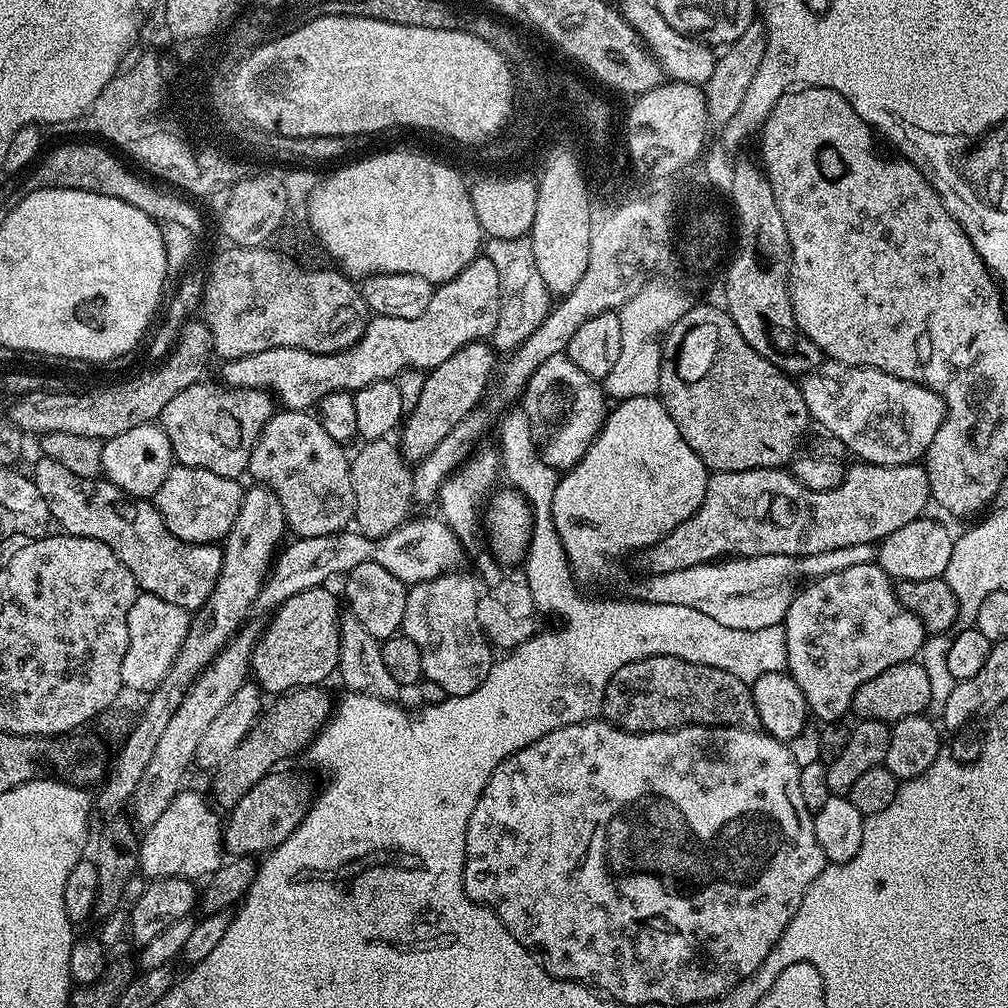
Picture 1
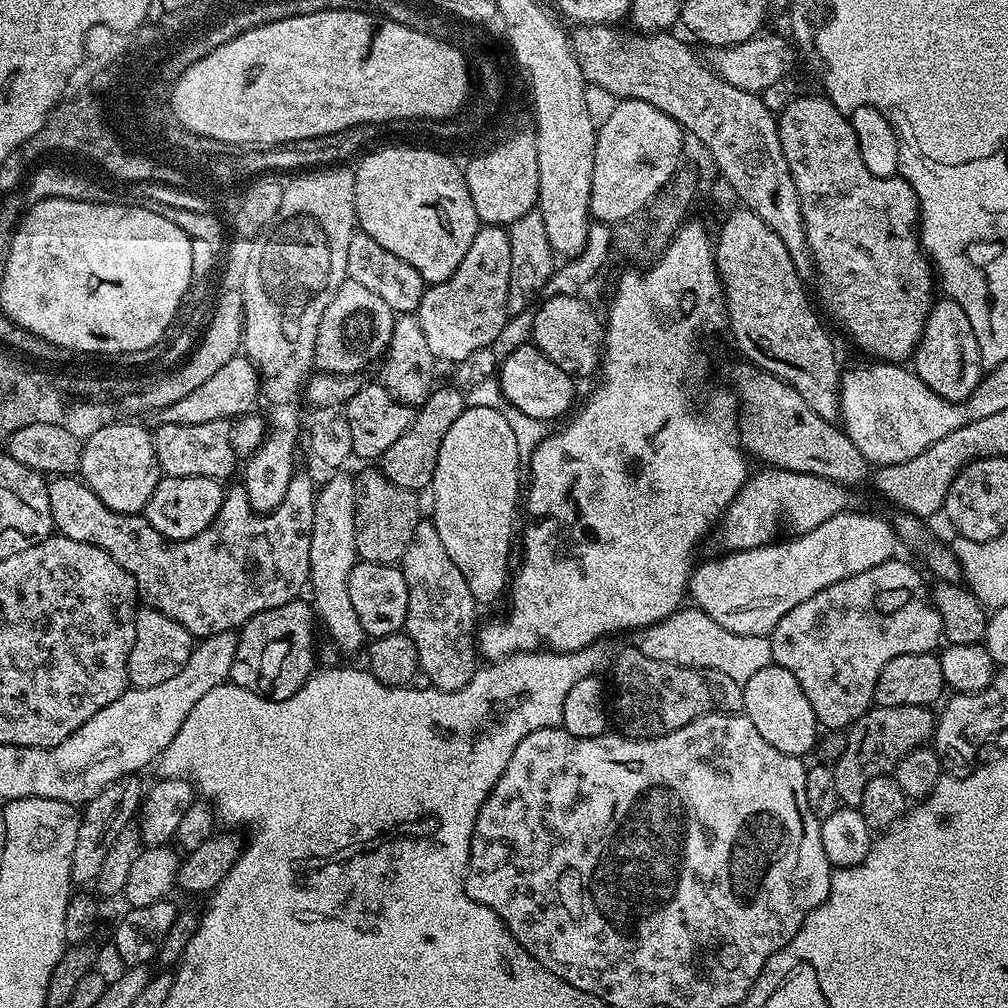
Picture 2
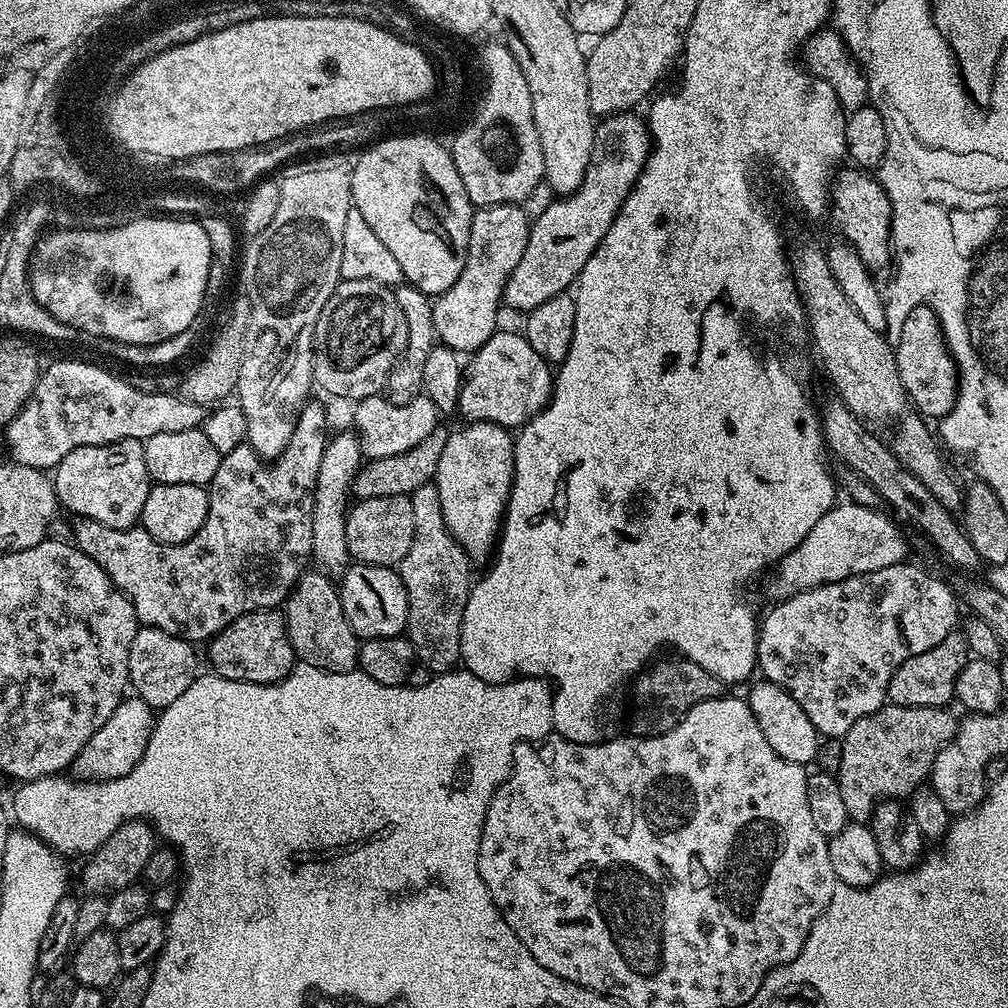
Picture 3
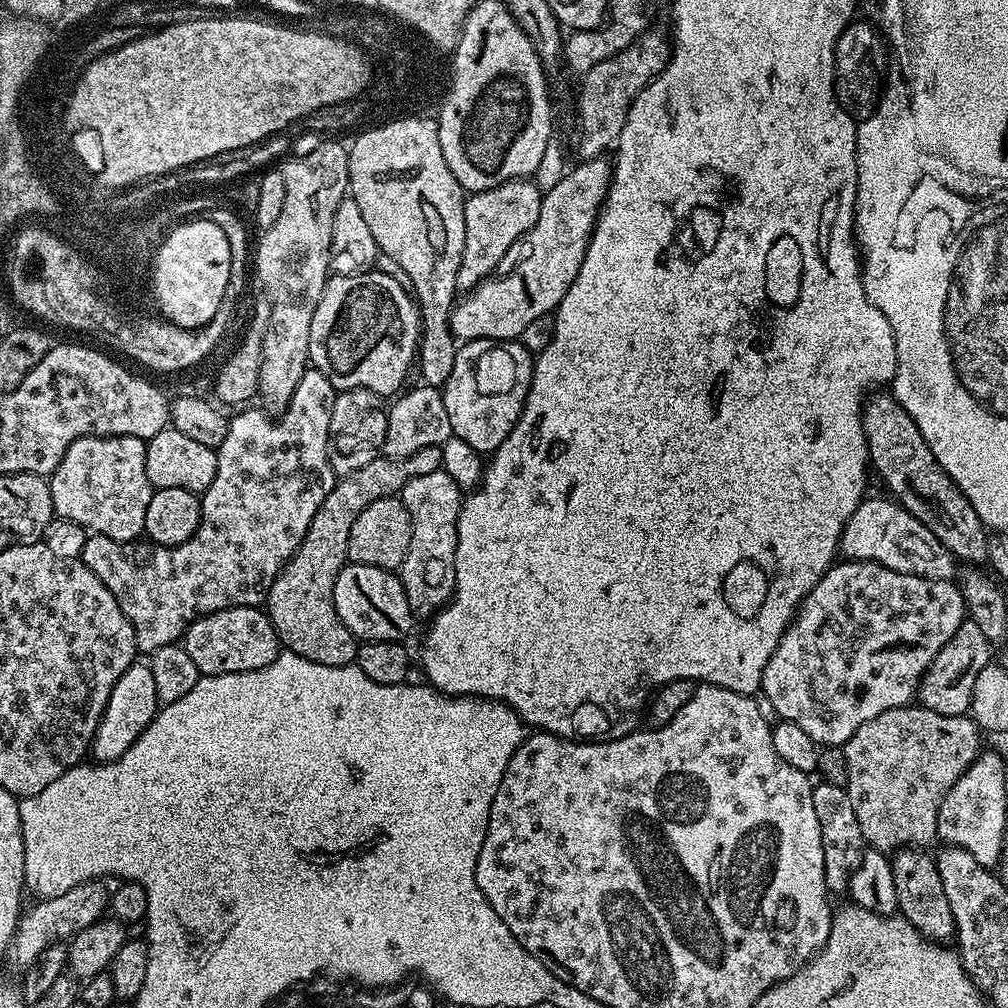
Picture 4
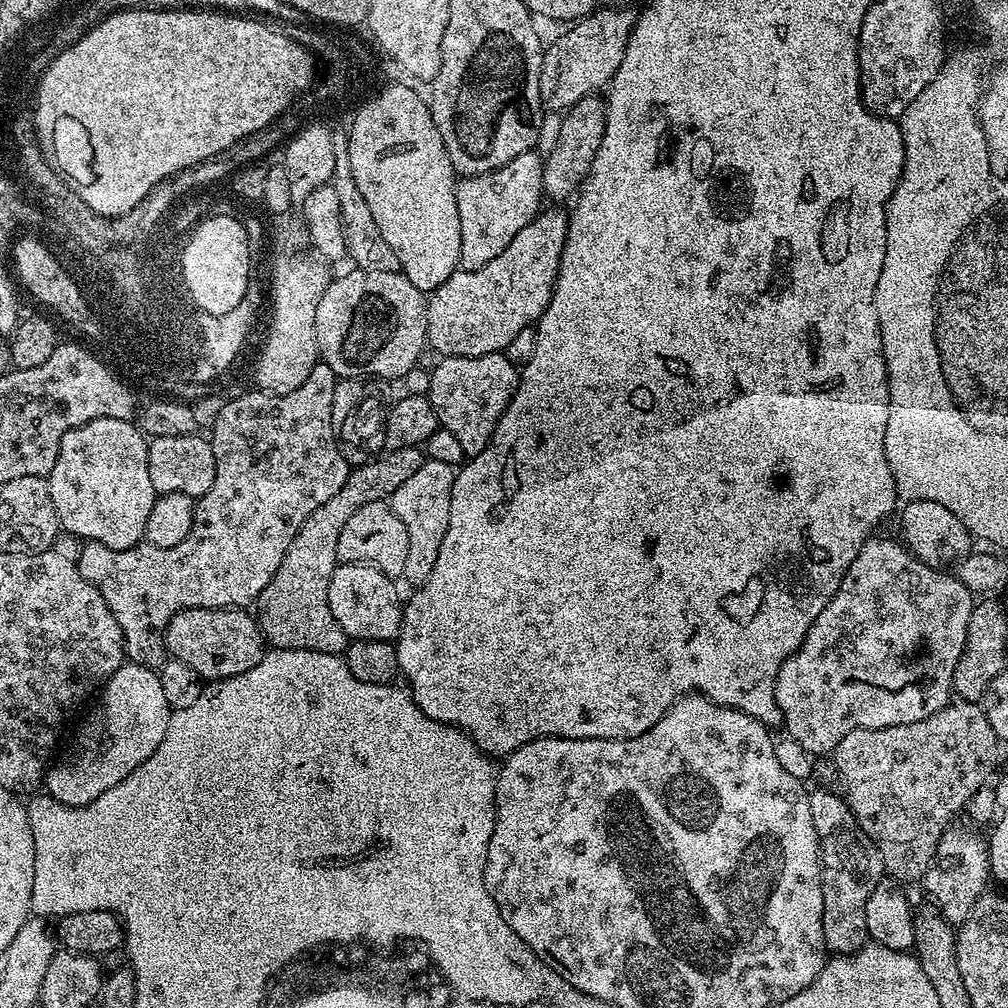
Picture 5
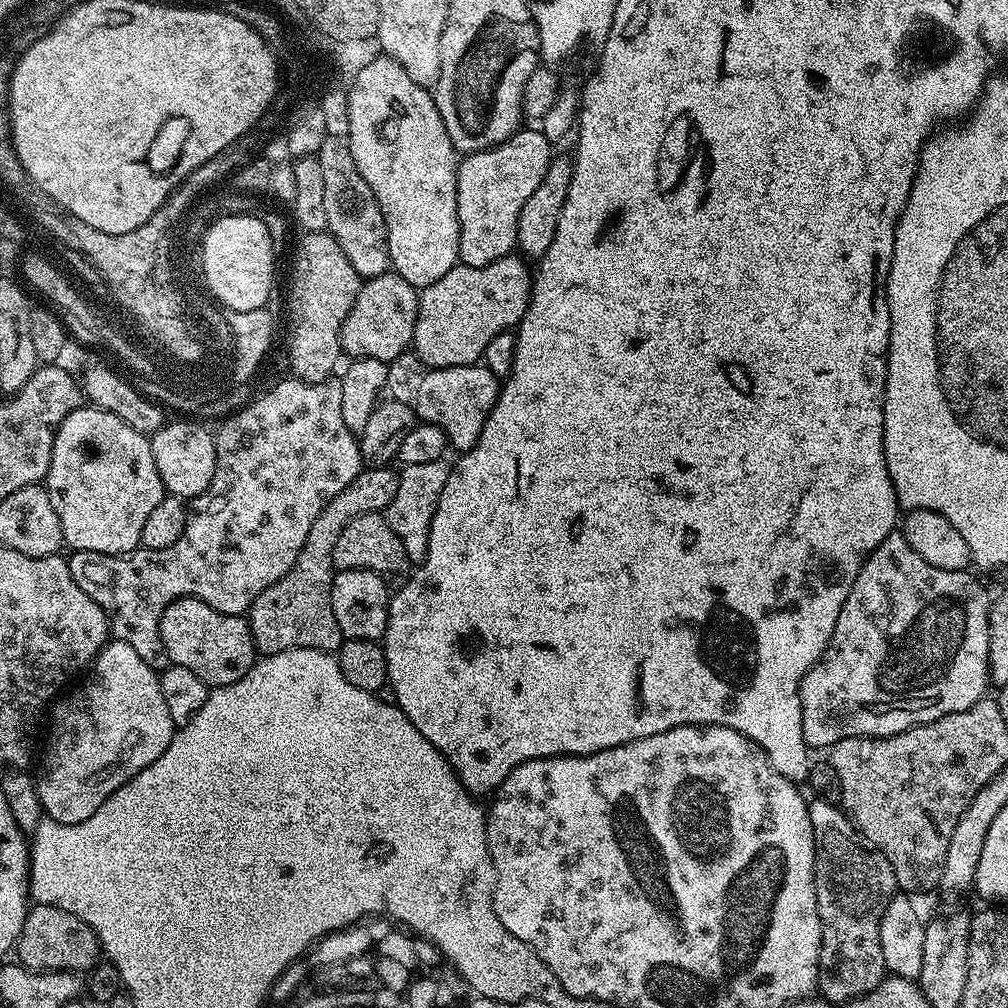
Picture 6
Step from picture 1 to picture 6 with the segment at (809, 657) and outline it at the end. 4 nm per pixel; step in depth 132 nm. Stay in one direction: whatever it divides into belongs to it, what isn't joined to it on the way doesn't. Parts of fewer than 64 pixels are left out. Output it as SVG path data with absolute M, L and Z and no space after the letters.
M896 530L866 557L850 598L842 602L842 614L826 650L800 683L802 734L809 749L828 750L842 738L893 736L985 699L984 691L990 688L990 592L988 596L970 573L936 569Z

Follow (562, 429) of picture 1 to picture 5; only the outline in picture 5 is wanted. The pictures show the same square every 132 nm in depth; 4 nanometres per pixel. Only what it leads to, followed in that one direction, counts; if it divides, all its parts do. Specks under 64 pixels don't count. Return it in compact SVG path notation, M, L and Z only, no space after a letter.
M504 352L481 356L446 356L435 361L436 369L428 380L426 395L440 428L458 438L465 457L486 450L492 441L496 424L502 418L510 398L514 398L520 381L517 365L508 361Z

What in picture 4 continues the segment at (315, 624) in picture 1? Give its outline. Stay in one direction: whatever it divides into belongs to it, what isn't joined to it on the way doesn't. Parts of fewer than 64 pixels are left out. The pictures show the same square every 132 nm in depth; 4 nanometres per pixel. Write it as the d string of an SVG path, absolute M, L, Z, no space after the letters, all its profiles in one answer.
M238 606L199 616L184 631L182 647L186 650L186 654L190 654L190 659L194 661L194 666L200 671L201 676L262 670L262 666L270 666L270 662L274 662L274 658L282 651L280 639L267 611L256 606L251 608Z

